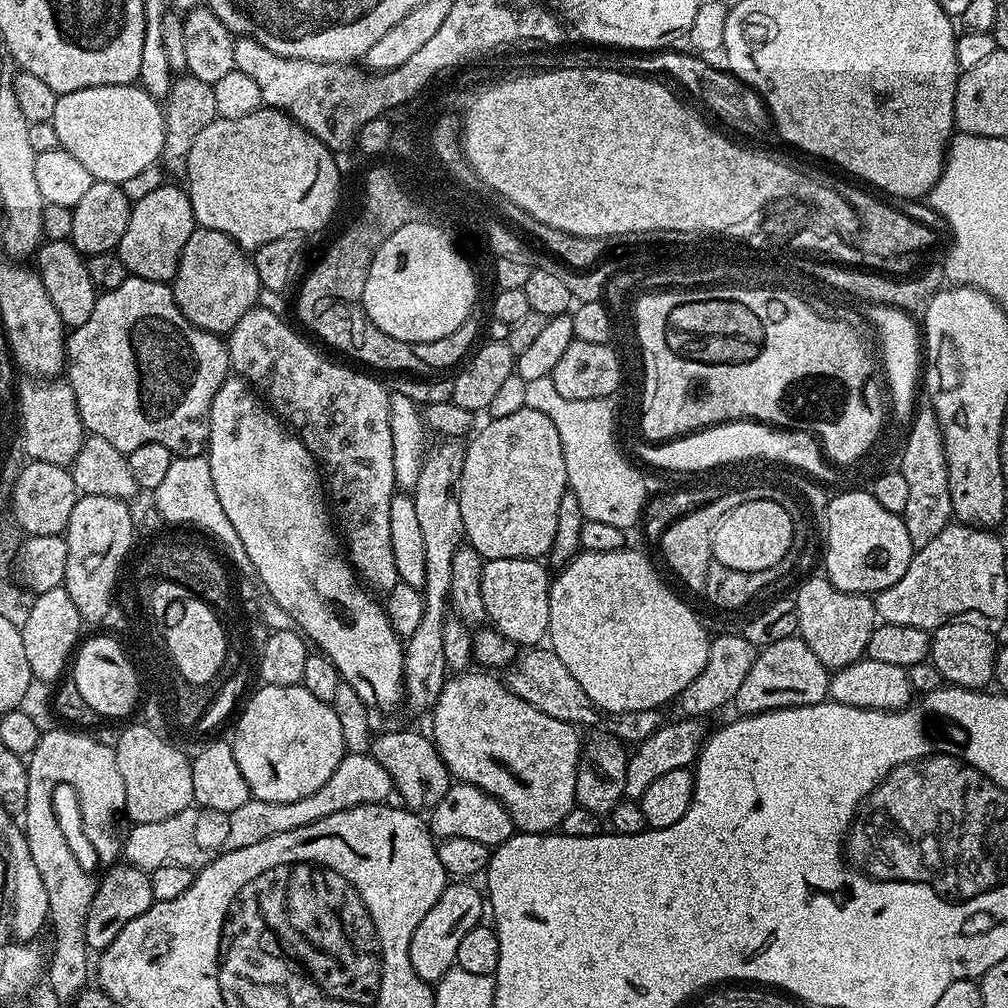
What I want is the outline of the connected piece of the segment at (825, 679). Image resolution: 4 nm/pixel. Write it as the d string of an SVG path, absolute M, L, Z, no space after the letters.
M799 635L782 638L782 642L767 644L757 651L750 674L746 674L746 678L742 678L742 686L738 686L734 707L740 716L753 716L779 708L822 704L829 699L829 679L829 669L818 662L814 650L810 650L810 646L806 646Z

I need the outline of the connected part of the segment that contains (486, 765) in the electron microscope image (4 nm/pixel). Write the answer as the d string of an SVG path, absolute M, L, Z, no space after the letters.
M465 670L449 675L440 697L430 709L430 739L449 773L459 783L478 786L502 802L520 832L551 833L559 829L562 818L577 807L576 767L582 747L582 739L576 733L579 732L577 725L550 718L550 714L542 714L542 710L534 710L530 702L522 702L518 694L511 692L503 679L495 680L492 676L495 675L484 670Z

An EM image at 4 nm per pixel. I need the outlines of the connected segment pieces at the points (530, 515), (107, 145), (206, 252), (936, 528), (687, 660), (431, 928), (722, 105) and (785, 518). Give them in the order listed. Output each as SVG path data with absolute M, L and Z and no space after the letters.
M526 407L487 423L464 449L458 495L467 543L486 562L498 558L540 560L547 557L554 542L558 505L569 491L558 430L546 414Z
M135 83L90 86L57 95L51 121L54 131L58 133L60 147L74 154L74 158L90 170L93 180L123 186L126 178L134 178L134 174L146 170L146 166L157 163L162 154L164 110L161 101Z
M199 226L182 250L170 287L184 317L194 326L217 334L231 332L246 310L257 307L261 289L252 256L226 234Z
M924 406L924 409L917 414L916 421L908 432L908 441L904 444L904 453L900 456L898 471L906 478L910 489L906 510L902 514L906 534L910 534L913 549L921 548L926 546L926 542L938 538L938 534L942 534L942 530L954 520L944 453L944 435L931 407Z
M625 546L618 550L605 550L602 553L577 552L576 557L570 563L564 565L551 577L548 593L550 594L550 622L548 623L547 643L550 645L552 652L562 658L566 670L574 674L578 686L586 690L591 702L608 711L626 711L626 710L650 710L651 708L660 708L664 706L667 700L675 701L698 674L702 674L702 666L706 666L708 657L708 646L710 643L710 632L700 625L700 620L664 585L662 577L656 573L656 568L640 552L635 552L631 546Z
M449 882L442 894L438 894L438 902L430 906L430 911L422 922L418 922L418 930L414 930L414 938L410 938L410 966L414 966L414 974L425 982L435 985L456 963L456 951L462 943L462 937L486 916L486 900L472 882Z
M656 50L649 55L649 69L653 74L665 72L669 81L677 80L694 99L701 100L726 127L733 128L744 136L756 136L770 128L770 117L764 99L749 84L743 84L737 76L723 67L720 69L707 64L703 55L693 54L691 51L672 51L676 50Z
M744 502L730 510L712 535L712 559L730 570L756 571L765 570L781 561L786 550L790 549L792 526L790 515L776 502Z

